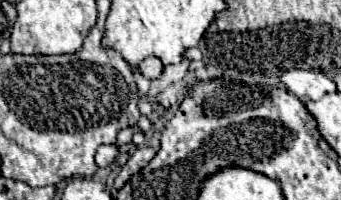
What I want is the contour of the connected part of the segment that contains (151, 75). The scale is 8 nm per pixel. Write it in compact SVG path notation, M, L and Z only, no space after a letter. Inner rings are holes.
M150 56L150 58L142 60L142 64L138 64L138 72L148 80L156 80L162 76L164 64L162 64L162 60L158 60L158 56Z

